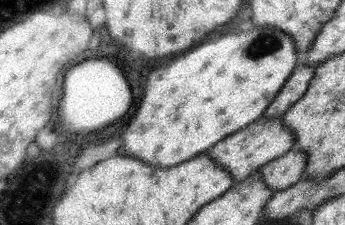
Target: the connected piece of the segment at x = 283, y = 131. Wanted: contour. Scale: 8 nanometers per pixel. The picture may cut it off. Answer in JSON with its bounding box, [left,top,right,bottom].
[208,116,295,182]

